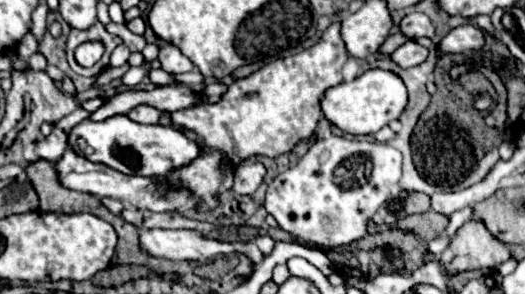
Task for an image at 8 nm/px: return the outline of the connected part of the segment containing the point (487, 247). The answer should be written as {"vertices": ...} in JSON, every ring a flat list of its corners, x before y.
{"vertices":[[470,219,456,231,450,245,442,253,440,263,446,267,446,273,452,275,468,269,494,267,508,259,508,245,500,239,494,239,480,219]]}

